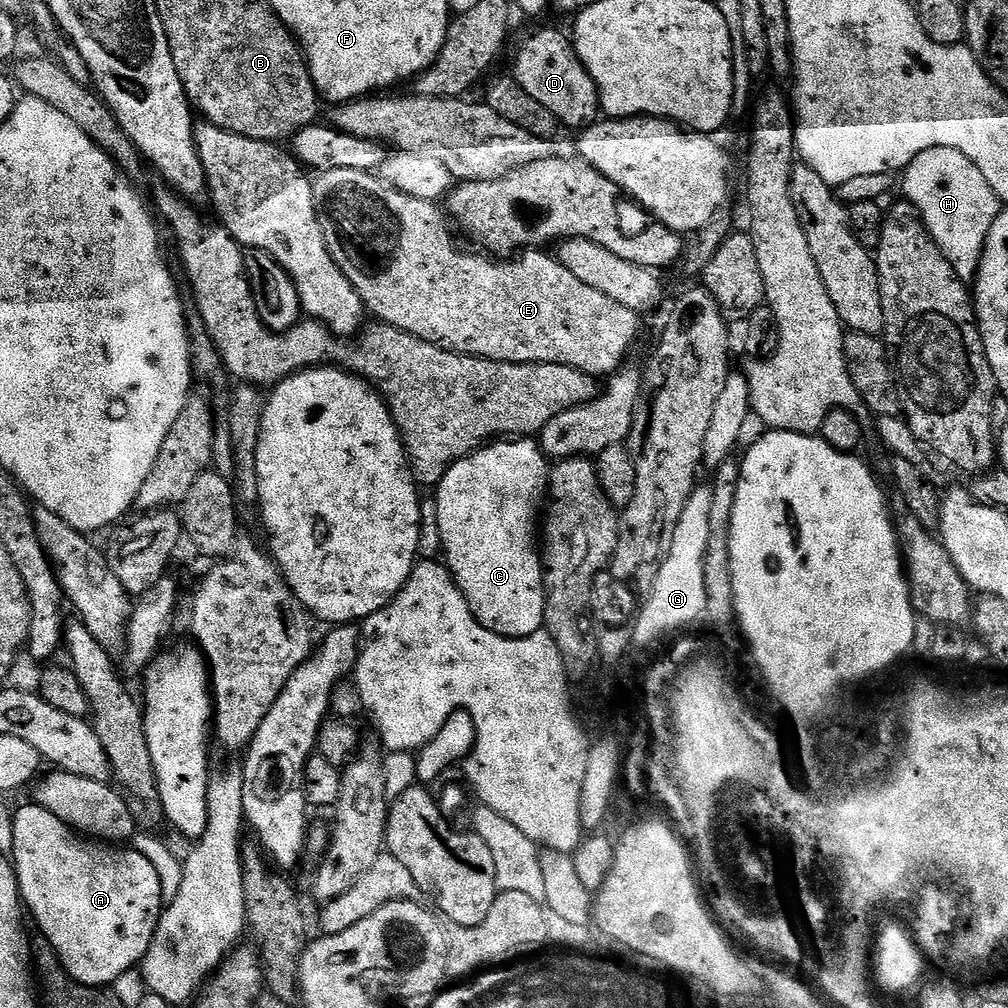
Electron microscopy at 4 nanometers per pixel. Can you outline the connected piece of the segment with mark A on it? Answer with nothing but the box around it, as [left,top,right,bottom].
[10,802,166,988]

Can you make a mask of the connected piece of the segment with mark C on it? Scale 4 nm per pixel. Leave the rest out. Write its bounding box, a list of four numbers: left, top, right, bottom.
[435,438,550,640]

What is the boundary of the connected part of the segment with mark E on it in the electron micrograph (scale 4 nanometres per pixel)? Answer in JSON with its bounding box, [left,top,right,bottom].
[314,169,641,378]

